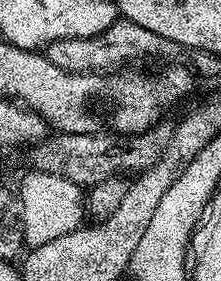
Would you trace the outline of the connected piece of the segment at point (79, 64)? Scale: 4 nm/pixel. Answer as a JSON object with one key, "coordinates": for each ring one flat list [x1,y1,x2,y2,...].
{"coordinates":[[118,18,107,30,97,36,76,36,63,38,45,45,43,54,59,70,68,72,100,72,102,74,121,70,124,64,132,60,157,60,160,56,169,56,177,52,179,46,159,34,151,34,151,30,143,30,143,26,135,26,135,22]]}

